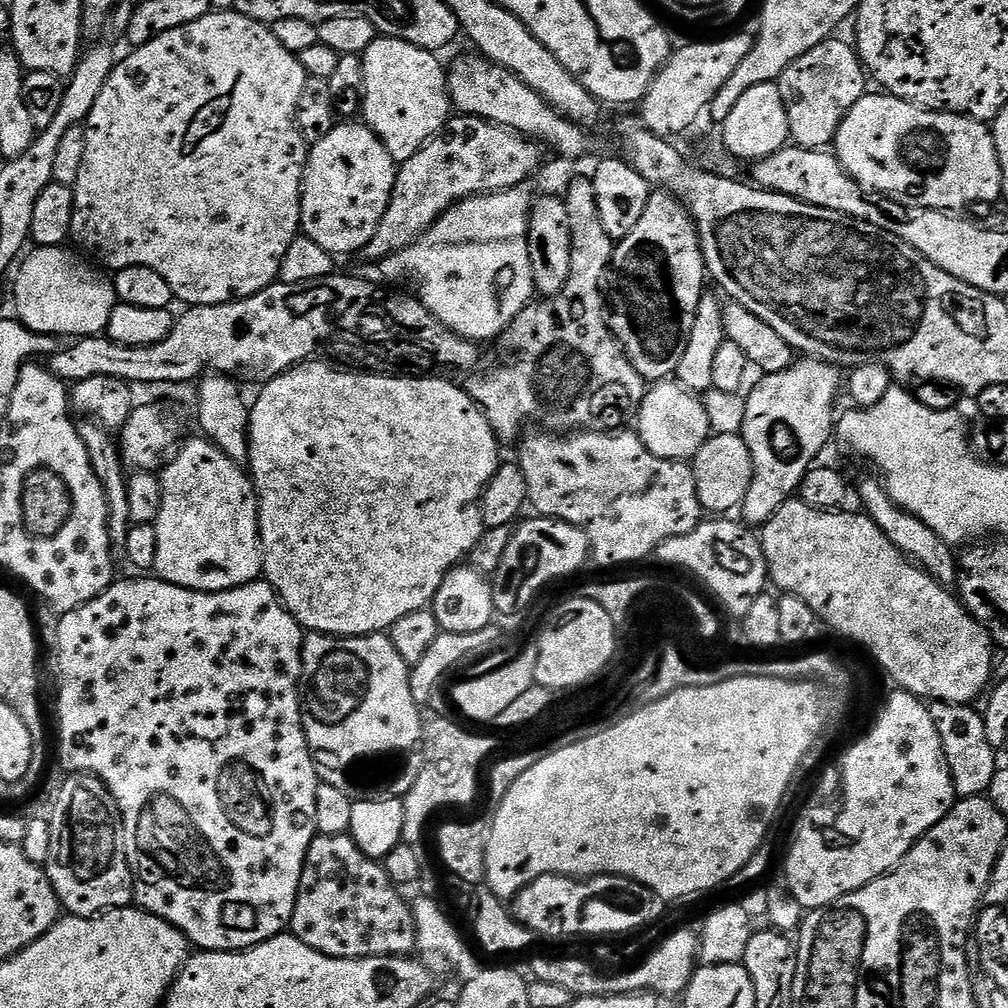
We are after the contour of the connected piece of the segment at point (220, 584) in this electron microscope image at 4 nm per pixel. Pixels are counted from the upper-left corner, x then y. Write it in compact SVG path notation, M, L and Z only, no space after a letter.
M199 439L181 443L180 453L159 473L162 510L155 523L158 558L154 572L161 580L195 592L229 592L262 576L256 485L216 444Z

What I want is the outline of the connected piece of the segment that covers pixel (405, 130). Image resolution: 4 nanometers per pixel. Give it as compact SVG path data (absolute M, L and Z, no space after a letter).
M391 38L376 39L362 53L362 120L397 162L414 158L431 136L440 133L453 111L452 99L448 96L448 73L436 56L439 55L435 51Z

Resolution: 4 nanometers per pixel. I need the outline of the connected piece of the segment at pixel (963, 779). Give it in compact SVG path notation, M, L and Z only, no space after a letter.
M966 704L931 705L934 726L938 726L938 738L942 738L942 750L946 754L946 762L950 766L950 774L954 782L957 797L984 796L990 782L994 782L994 774L998 767L997 749L993 748L990 738L986 738L984 717L975 707Z

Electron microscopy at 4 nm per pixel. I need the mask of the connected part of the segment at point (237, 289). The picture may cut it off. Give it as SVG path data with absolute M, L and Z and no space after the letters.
M213 10L186 26L178 26L178 30L166 30L166 34L158 34L158 38L146 42L146 46L132 48L129 56L117 63L110 78L106 78L106 86L102 86L102 94L98 94L98 102L94 102L94 110L90 110L84 124L86 151L82 157L78 182L72 188L74 218L71 239L76 240L81 249L76 248L81 253L89 252L93 257L88 256L97 265L108 270L130 266L158 270L158 274L170 282L170 290L179 303L181 300L184 306L198 308L228 304L231 300L245 300L277 283L282 258L286 258L290 242L294 242L302 232L300 187L304 184L304 167L308 165L310 151L296 124L298 97L302 95L302 86L306 86L309 77L304 73L299 55L286 50L286 46L274 38L267 23L251 20L235 10L227 11Z

